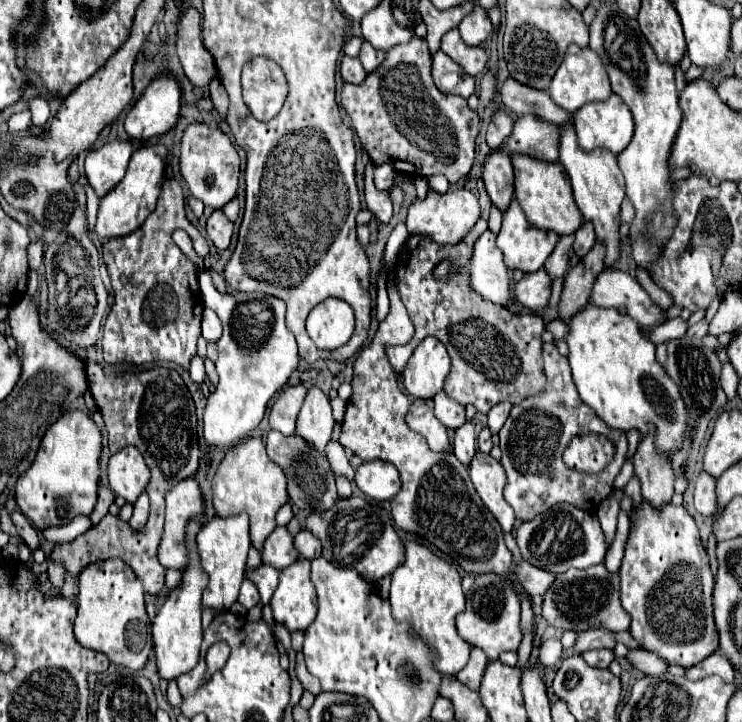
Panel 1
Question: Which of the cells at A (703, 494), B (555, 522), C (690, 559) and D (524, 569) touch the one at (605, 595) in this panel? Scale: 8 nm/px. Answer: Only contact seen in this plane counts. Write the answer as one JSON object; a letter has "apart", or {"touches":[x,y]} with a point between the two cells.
{"A":"apart","B":{"touches":[585,568]},"C":{"touches":[621,602]},"D":{"touches":[551,584]}}

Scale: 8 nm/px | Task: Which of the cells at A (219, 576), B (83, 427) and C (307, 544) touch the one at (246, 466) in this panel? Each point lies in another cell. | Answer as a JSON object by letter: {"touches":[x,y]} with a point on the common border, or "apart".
{"A":{"touches":[238,513]},"B":"apart","C":"apart"}

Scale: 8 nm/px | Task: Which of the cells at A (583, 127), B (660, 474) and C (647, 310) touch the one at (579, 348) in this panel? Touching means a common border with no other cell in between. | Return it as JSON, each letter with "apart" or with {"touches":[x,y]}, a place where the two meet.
{"A":"apart","B":{"touches":[654,446]},"C":{"touches":[602,307]}}

